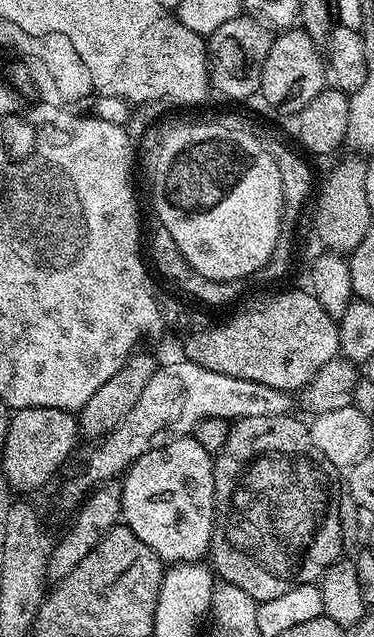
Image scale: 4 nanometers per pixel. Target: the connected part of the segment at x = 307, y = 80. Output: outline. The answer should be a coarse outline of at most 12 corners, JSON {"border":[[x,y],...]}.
{"border":[[303,27],[273,35],[259,95],[295,117],[326,87]]}

